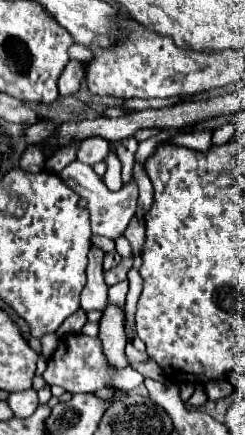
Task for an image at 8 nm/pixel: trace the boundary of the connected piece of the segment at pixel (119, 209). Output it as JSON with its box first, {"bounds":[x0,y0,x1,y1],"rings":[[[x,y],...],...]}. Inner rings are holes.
{"bounds":[58,161,138,239],"rings":[[[72,161],[64,171],[58,173],[60,179],[74,189],[74,193],[78,193],[80,197],[84,197],[88,201],[88,211],[90,211],[90,221],[92,221],[92,233],[94,235],[102,235],[108,239],[116,239],[124,233],[126,225],[130,223],[130,219],[136,213],[136,201],[138,201],[138,183],[132,177],[130,183],[126,183],[120,191],[110,193],[106,189],[106,185],[102,183],[102,179],[94,173],[94,169],[90,165],[84,165],[80,161]]]}

